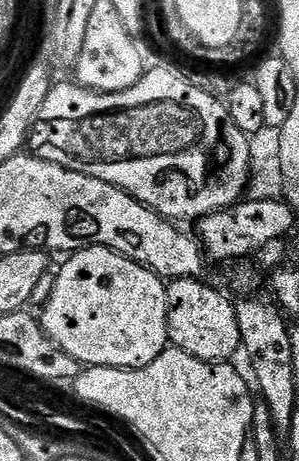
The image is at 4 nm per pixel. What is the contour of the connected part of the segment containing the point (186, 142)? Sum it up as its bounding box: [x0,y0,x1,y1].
[30,66,252,220]

